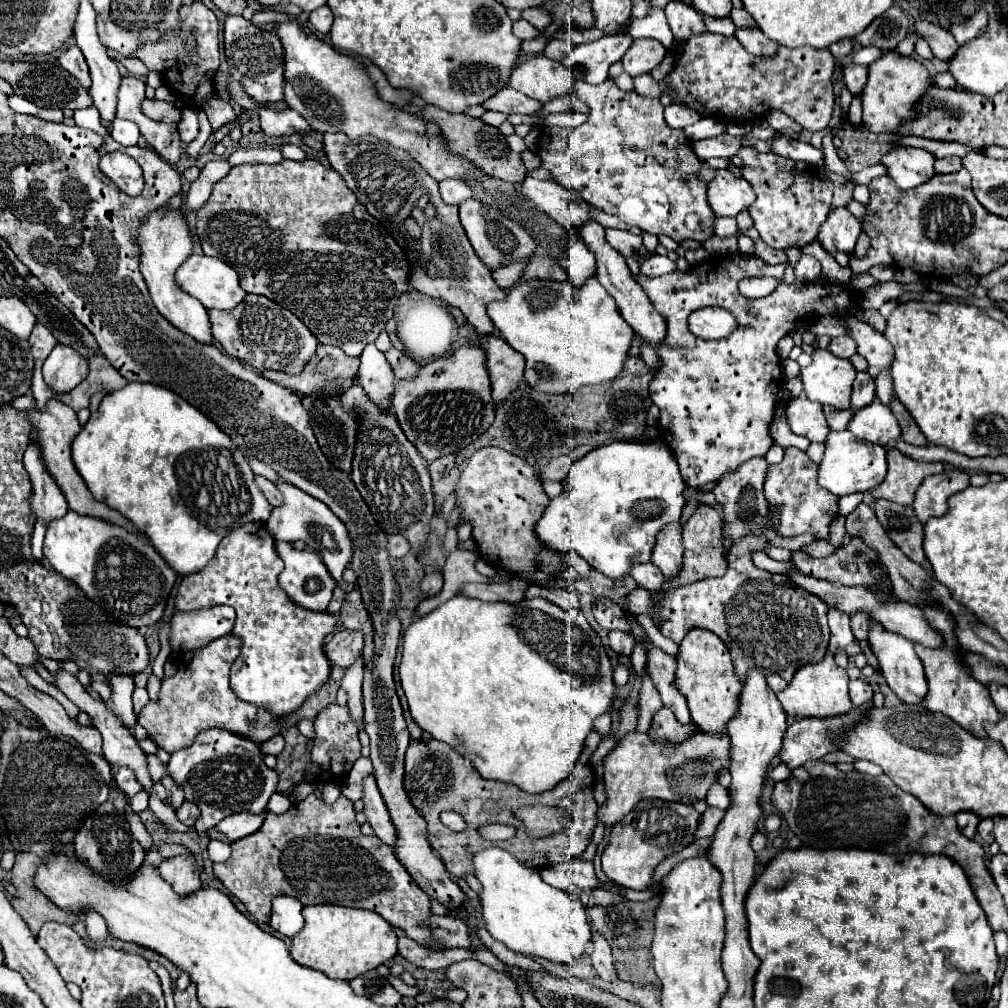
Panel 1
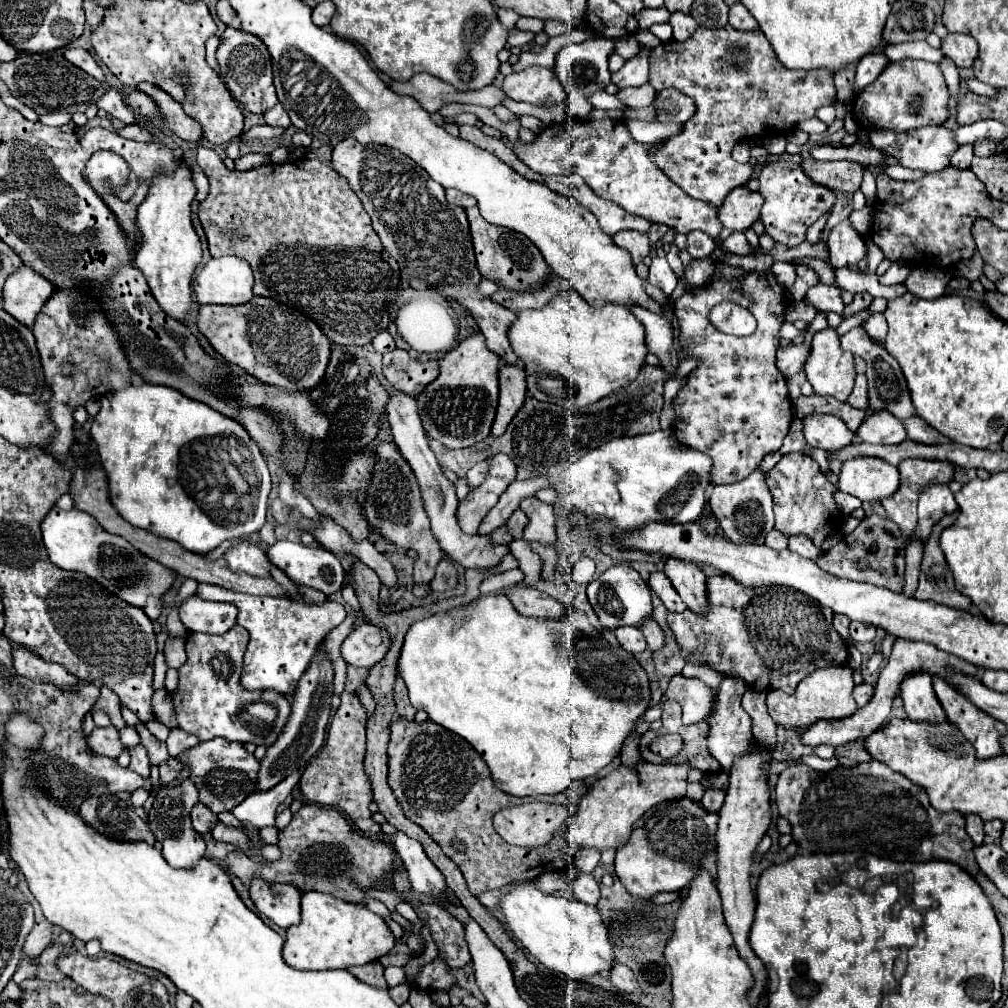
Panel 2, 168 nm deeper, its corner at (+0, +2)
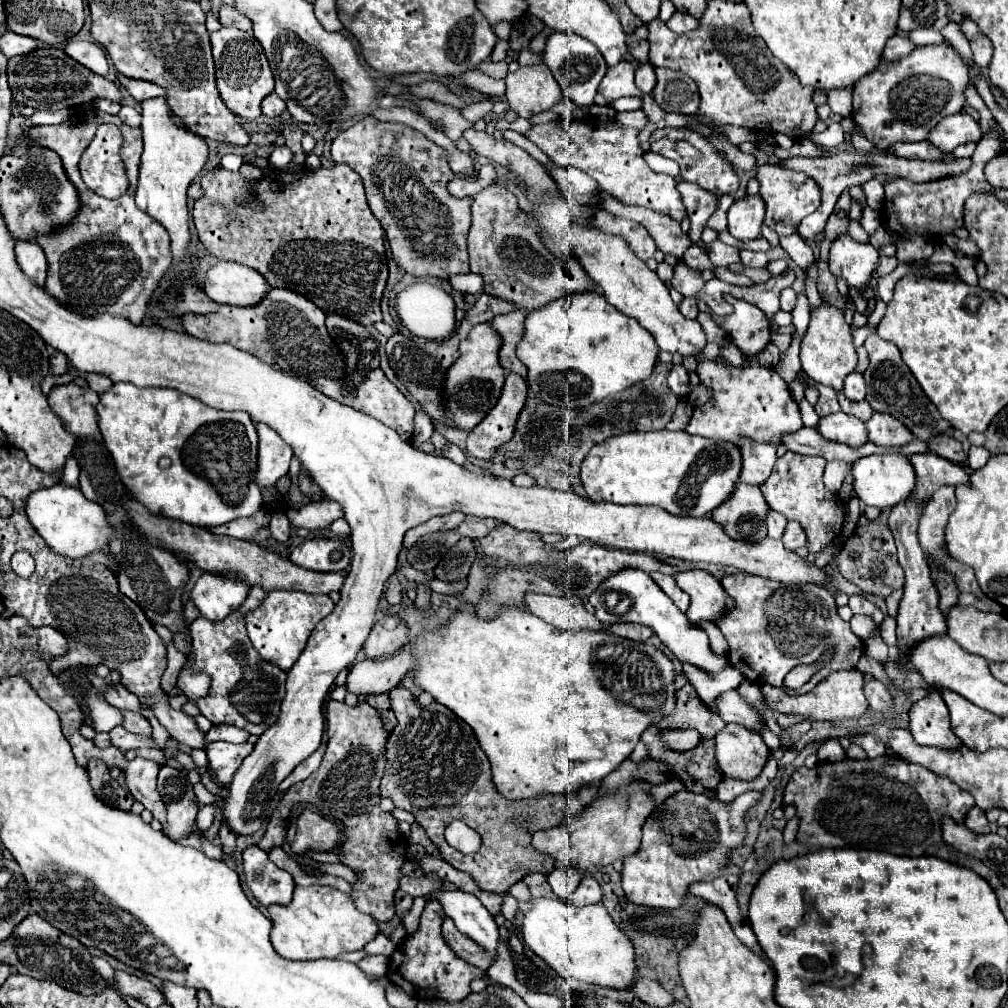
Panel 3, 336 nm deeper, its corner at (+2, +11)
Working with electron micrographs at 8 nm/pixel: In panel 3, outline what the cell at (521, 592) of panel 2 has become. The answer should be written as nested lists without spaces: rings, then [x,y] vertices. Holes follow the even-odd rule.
[[[527,594],[525,602],[529,610],[541,620],[561,628],[561,630],[589,630],[601,632],[603,624],[583,608],[579,598],[561,598],[561,596],[545,596],[545,594]]]

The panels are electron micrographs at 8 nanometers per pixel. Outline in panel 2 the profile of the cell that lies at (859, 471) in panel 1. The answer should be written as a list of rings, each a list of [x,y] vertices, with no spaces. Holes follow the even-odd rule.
[[[853,457],[843,461],[837,489],[861,501],[889,497],[899,487],[899,471],[877,457]]]

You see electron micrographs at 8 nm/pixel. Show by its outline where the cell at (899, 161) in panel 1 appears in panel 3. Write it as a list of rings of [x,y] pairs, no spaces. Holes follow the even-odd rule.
[[[959,112],[955,116],[947,116],[941,120],[941,124],[935,126],[935,130],[929,134],[929,142],[933,142],[943,152],[953,152],[959,144],[965,142],[979,142],[983,138],[979,120],[973,116]]]

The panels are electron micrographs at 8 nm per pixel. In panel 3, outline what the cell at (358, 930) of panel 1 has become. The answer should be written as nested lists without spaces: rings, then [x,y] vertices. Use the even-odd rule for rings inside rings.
[[[297,886],[289,904],[271,904],[267,910],[273,922],[271,944],[287,960],[337,958],[343,952],[361,950],[379,932],[377,922],[369,914],[359,912],[349,894],[329,886]]]

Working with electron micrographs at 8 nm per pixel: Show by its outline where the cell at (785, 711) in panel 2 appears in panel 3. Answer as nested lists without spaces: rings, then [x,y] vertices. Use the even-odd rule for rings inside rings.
[[[845,670],[845,672],[833,672],[827,676],[821,684],[817,684],[811,692],[801,694],[801,696],[789,696],[783,688],[771,686],[771,684],[761,684],[761,692],[767,698],[769,706],[777,712],[783,714],[801,714],[811,720],[849,720],[849,718],[859,718],[867,712],[869,702],[863,694],[863,674],[859,670]]]

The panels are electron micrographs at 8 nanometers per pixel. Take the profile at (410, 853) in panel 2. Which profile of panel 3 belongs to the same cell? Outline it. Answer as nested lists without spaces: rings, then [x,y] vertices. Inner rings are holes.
[[[433,892],[433,898],[437,898],[443,904],[445,914],[455,922],[455,926],[467,934],[471,940],[475,940],[479,946],[483,946],[487,952],[497,952],[497,938],[499,930],[495,924],[495,918],[489,914],[489,910],[479,902],[477,896],[469,892]]]

